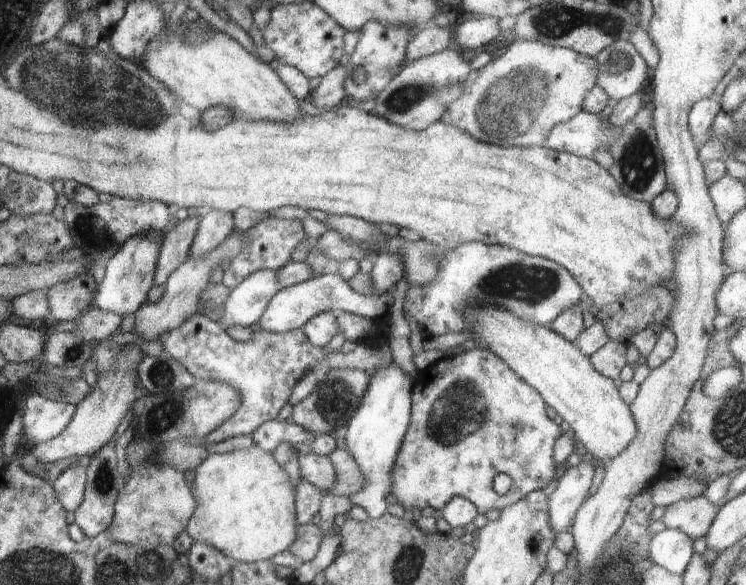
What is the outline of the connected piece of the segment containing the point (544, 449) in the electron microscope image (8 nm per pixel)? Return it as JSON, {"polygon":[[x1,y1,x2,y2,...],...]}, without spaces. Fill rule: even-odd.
{"polygon":[[476,346,474,349,464,351,459,354,448,354,442,357,433,364,428,365,428,368,419,370,413,378,413,387,411,394,411,421,402,441,394,466,392,466,392,478,389,486,391,487,392,496,396,496,399,504,408,510,413,508,428,508,432,506,436,511,442,510,454,497,464,497,472,502,480,514,486,514,489,510,501,511,506,506,518,502,532,491,543,489,548,486,556,476,557,462,554,458,554,445,556,439,564,433,560,425,556,424,546,415,547,405,544,399,534,390,527,382,524,382,499,356,485,348,484,346],[503,472,512,478,511,489,507,494,497,494,493,488,493,480,497,474]]}

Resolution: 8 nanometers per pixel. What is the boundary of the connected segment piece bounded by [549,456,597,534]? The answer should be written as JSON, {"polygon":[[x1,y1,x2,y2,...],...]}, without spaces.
{"polygon":[[585,456,579,464,568,467,566,473,558,478,556,489,549,496,549,517,553,533,564,532,573,524,576,511,588,498,596,465]]}

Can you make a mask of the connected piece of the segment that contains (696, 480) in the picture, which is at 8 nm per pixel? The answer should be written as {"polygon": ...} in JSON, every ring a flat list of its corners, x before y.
{"polygon":[[680,475,675,479,660,480,648,484,651,488,652,502,656,506,670,506,681,500,699,497,706,490,706,484,700,477]]}

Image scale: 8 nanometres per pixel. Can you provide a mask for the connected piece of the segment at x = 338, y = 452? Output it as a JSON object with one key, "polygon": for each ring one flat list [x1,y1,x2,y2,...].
{"polygon":[[336,448,329,454,329,459,335,468,336,484,328,493,350,497,365,485,365,476,351,452,345,448]]}

